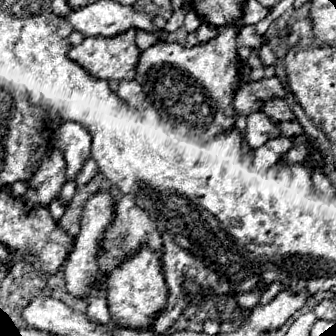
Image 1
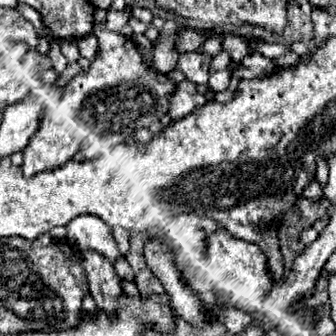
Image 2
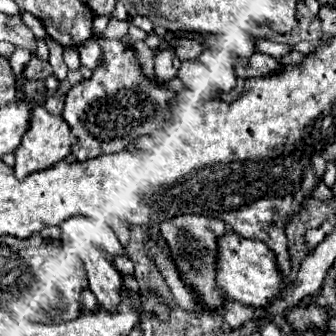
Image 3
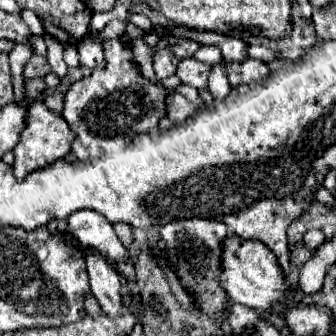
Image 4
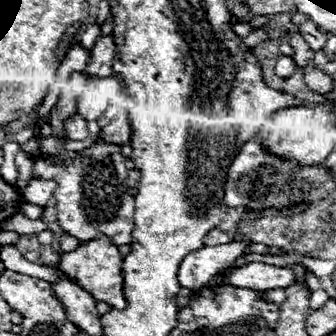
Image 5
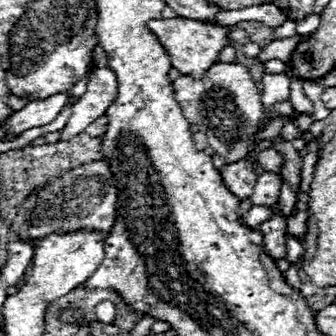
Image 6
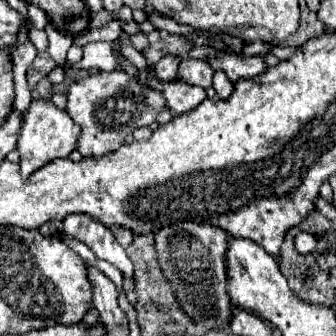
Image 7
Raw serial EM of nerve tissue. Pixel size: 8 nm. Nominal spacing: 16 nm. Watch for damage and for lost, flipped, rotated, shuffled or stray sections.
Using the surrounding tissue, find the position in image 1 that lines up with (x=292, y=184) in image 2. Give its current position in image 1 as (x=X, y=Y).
(x=239, y=281)

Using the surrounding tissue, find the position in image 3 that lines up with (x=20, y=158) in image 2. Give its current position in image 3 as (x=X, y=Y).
(x=13, y=158)

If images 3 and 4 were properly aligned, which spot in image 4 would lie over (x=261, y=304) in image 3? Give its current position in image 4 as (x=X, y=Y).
(x=262, y=306)

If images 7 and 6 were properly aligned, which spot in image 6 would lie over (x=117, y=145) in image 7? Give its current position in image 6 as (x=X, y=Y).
(x=187, y=115)

